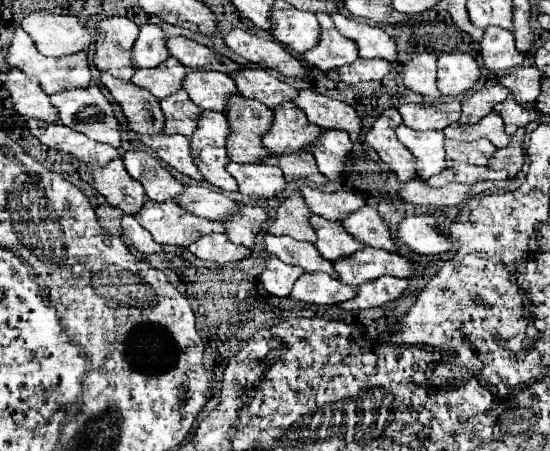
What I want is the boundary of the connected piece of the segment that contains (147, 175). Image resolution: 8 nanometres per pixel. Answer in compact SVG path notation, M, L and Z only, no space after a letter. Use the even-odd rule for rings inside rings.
M129 150L123 154L123 162L131 178L141 182L149 200L165 202L181 194L183 184L177 182L153 156L139 150Z

